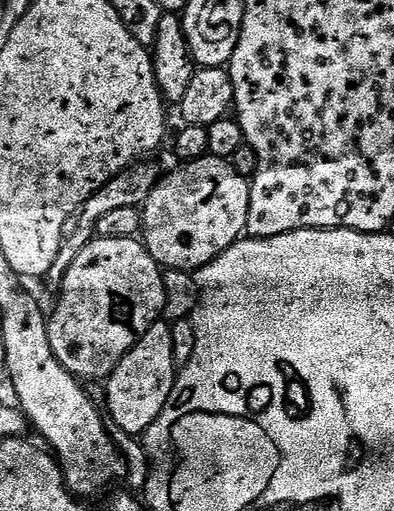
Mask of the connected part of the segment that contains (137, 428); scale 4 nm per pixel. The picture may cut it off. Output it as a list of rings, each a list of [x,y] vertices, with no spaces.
[[[168,322],[151,324],[146,334],[140,337],[140,341],[128,351],[122,362],[118,362],[111,376],[107,377],[109,408],[107,411],[110,413],[111,423],[115,427],[117,424],[125,432],[123,434],[125,437],[139,437],[167,406],[176,385],[177,375],[178,365],[172,345],[172,324]]]

